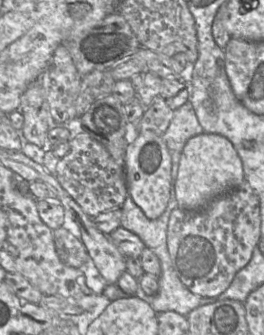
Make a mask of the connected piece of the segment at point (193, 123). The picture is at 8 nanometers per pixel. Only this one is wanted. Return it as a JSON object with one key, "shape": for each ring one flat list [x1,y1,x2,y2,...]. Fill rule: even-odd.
{"shape":[[188,100,173,111,173,118,162,137,170,151,182,152,190,138,203,132,192,102]]}

